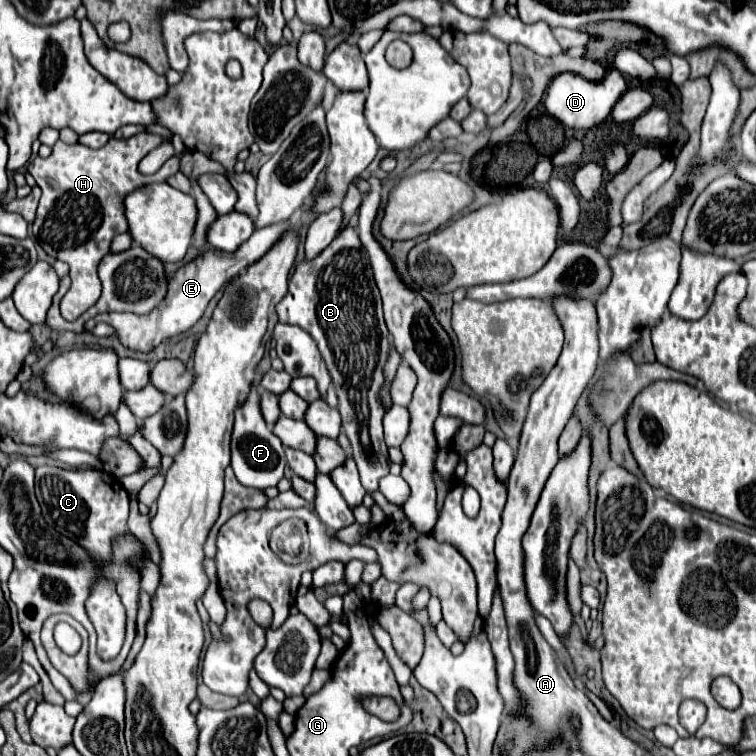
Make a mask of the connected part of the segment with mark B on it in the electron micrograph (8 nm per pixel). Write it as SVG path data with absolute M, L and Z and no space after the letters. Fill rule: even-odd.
M351 225L313 261L303 259L295 267L287 295L277 303L277 315L279 323L299 325L317 341L339 395L343 431L351 441L361 485L367 493L379 491L379 479L389 475L391 467L383 441L383 409L377 399L383 385L383 363L389 353L389 331L383 321L381 295L373 281L369 255Z

